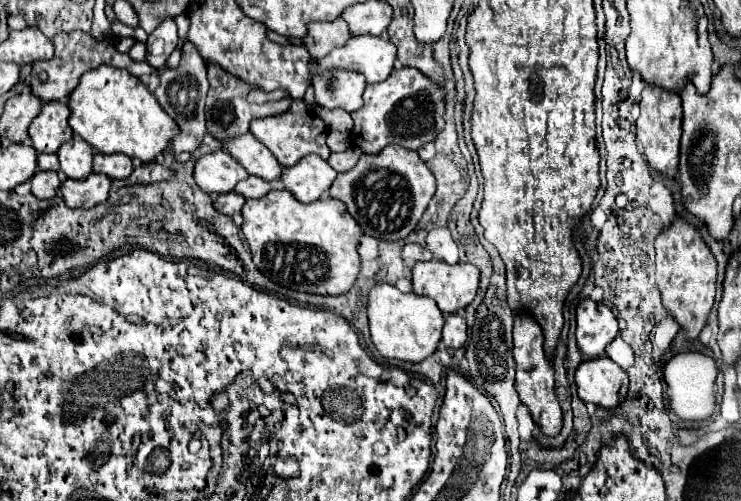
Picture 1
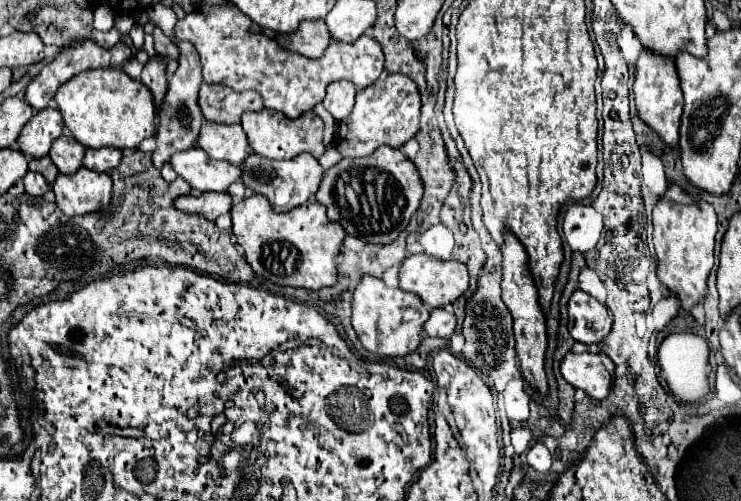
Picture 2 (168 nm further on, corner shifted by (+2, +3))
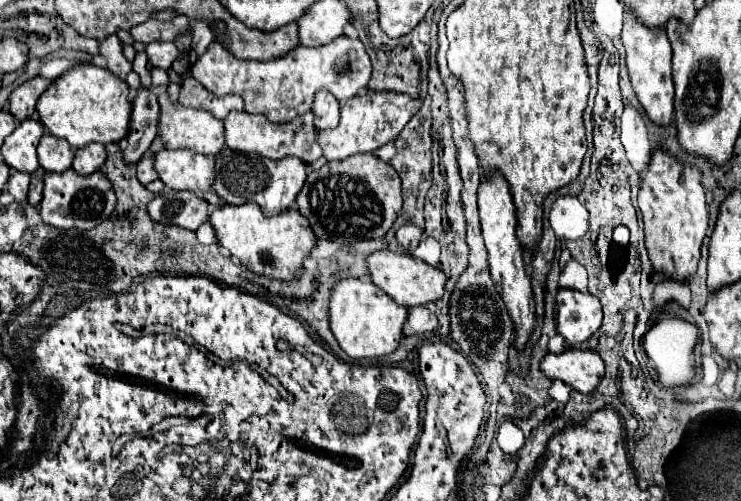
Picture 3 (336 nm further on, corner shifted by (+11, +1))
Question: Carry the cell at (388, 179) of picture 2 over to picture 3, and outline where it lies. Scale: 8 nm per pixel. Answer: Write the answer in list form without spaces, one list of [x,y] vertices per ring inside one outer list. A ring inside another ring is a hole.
[[[358,153],[310,171],[296,203],[312,223],[318,239],[354,245],[366,239],[382,239],[390,231],[402,211],[402,183],[390,163],[378,159],[374,153]]]

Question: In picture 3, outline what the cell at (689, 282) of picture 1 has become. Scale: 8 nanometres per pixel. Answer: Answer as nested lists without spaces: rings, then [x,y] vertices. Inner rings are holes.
[[[664,151],[652,153],[652,163],[648,171],[642,175],[642,187],[638,193],[638,207],[642,211],[644,219],[644,233],[646,233],[646,249],[648,257],[652,261],[652,267],[660,273],[664,273],[668,279],[674,281],[688,281],[700,261],[700,247],[708,231],[708,207],[704,199],[704,187],[700,185],[700,171],[694,165],[682,165],[674,157],[670,157]]]

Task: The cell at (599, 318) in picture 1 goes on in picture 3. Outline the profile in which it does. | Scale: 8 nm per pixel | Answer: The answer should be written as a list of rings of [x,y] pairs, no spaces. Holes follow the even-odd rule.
[[[560,289],[556,295],[556,331],[570,345],[588,341],[602,325],[602,307],[594,295]]]

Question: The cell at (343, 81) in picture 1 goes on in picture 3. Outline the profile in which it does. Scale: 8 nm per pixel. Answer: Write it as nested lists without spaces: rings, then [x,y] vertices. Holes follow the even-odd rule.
[[[320,89],[316,93],[312,111],[316,115],[314,123],[318,129],[332,129],[340,119],[340,101],[328,89]]]

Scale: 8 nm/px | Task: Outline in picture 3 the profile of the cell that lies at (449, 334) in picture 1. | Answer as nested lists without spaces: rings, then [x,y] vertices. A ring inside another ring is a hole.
[[[412,307],[408,309],[408,323],[404,323],[404,335],[422,335],[432,333],[438,329],[438,319],[426,307]]]

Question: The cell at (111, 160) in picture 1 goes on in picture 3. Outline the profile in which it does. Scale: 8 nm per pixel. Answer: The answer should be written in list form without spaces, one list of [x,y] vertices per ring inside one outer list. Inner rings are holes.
[[[92,143],[88,147],[76,149],[74,151],[74,163],[72,167],[80,173],[80,175],[90,175],[92,171],[98,171],[104,167],[106,161],[106,149],[102,143]]]

